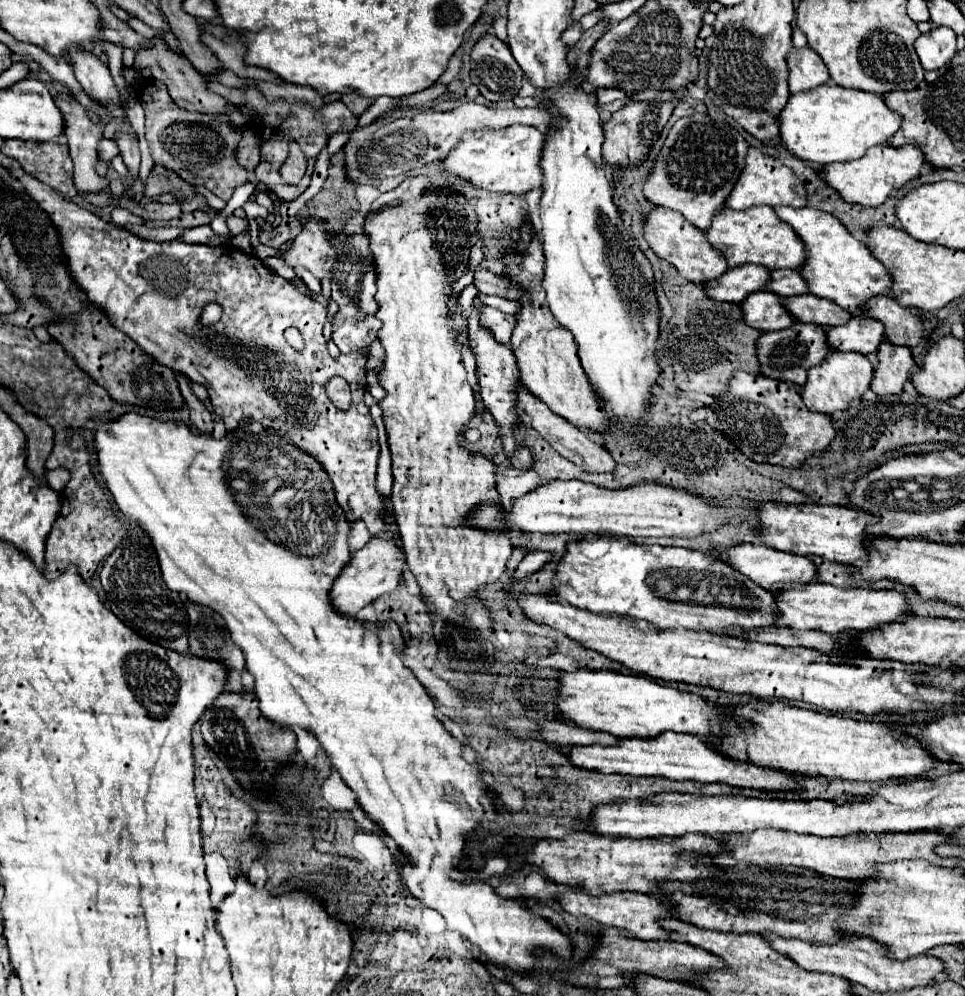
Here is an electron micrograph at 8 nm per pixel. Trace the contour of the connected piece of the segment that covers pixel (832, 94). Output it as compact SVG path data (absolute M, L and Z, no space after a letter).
M829 83L791 95L779 113L779 137L783 147L803 161L821 165L859 159L869 147L885 143L899 127L899 115L887 109L881 97Z

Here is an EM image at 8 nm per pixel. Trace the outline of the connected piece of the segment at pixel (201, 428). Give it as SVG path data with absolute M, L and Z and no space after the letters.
M179 375L179 387L181 387L181 393L183 393L183 397L185 397L185 403L187 403L189 411L191 411L191 423L193 423L193 427L195 427L199 433L211 435L211 433L213 433L211 413L209 413L209 411L205 409L205 405L191 393L189 385L191 385L191 381L189 381L187 377Z

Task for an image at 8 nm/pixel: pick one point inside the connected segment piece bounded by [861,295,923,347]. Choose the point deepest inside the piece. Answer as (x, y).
(902, 327)

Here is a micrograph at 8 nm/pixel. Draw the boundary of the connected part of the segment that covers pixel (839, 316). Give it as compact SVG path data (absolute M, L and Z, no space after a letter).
M807 293L785 297L785 299L781 299L781 303L789 311L789 315L801 323L835 327L835 325L843 325L851 319L851 313L843 311L837 303L831 303L827 299L819 299L815 295L807 295Z

